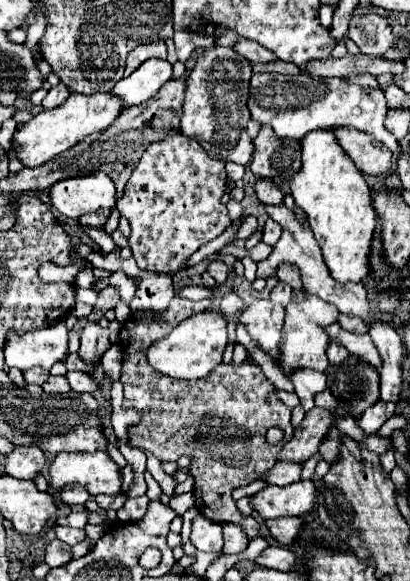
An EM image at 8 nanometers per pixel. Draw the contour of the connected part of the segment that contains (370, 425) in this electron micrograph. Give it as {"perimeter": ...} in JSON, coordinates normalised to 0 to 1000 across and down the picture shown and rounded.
{"perimeter":[[[922,690],[917,697],[907,697],[902,704],[893,704],[883,711],[883,718],[873,721],[873,735],[893,745],[893,749],[912,749],[956,714],[961,714],[961,694],[941,694],[941,690]]]}

